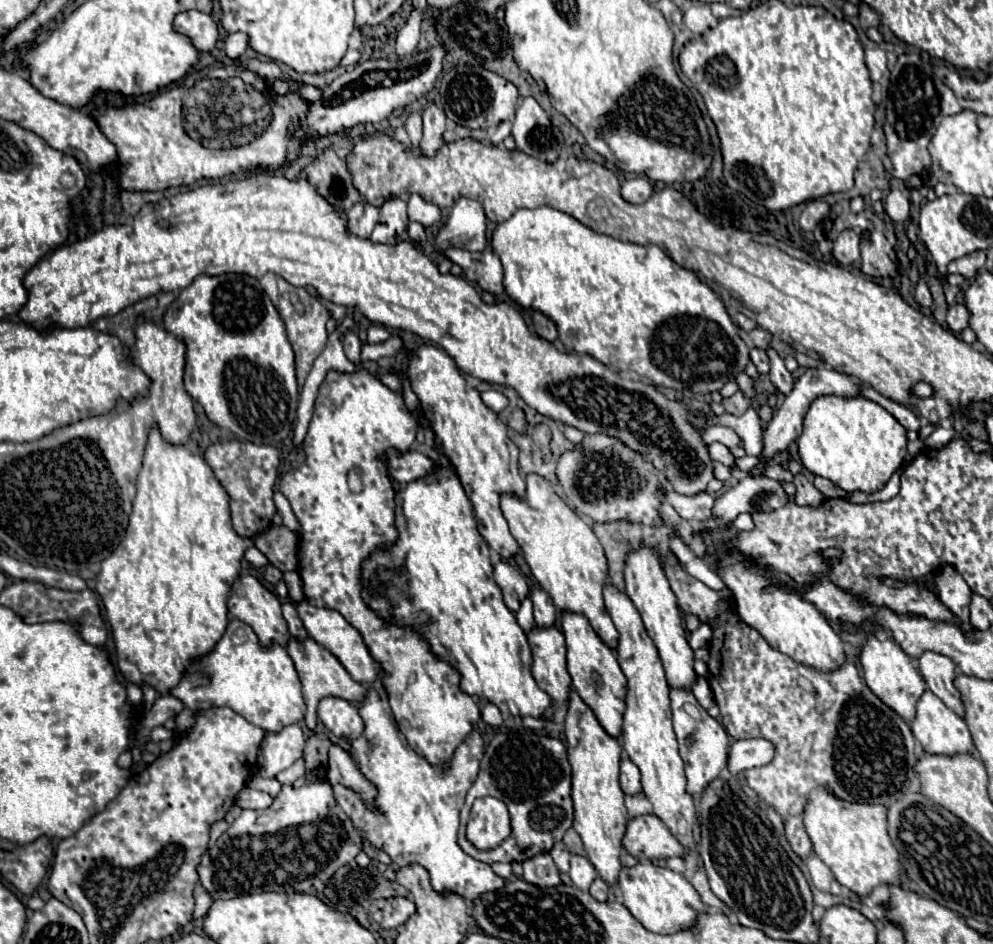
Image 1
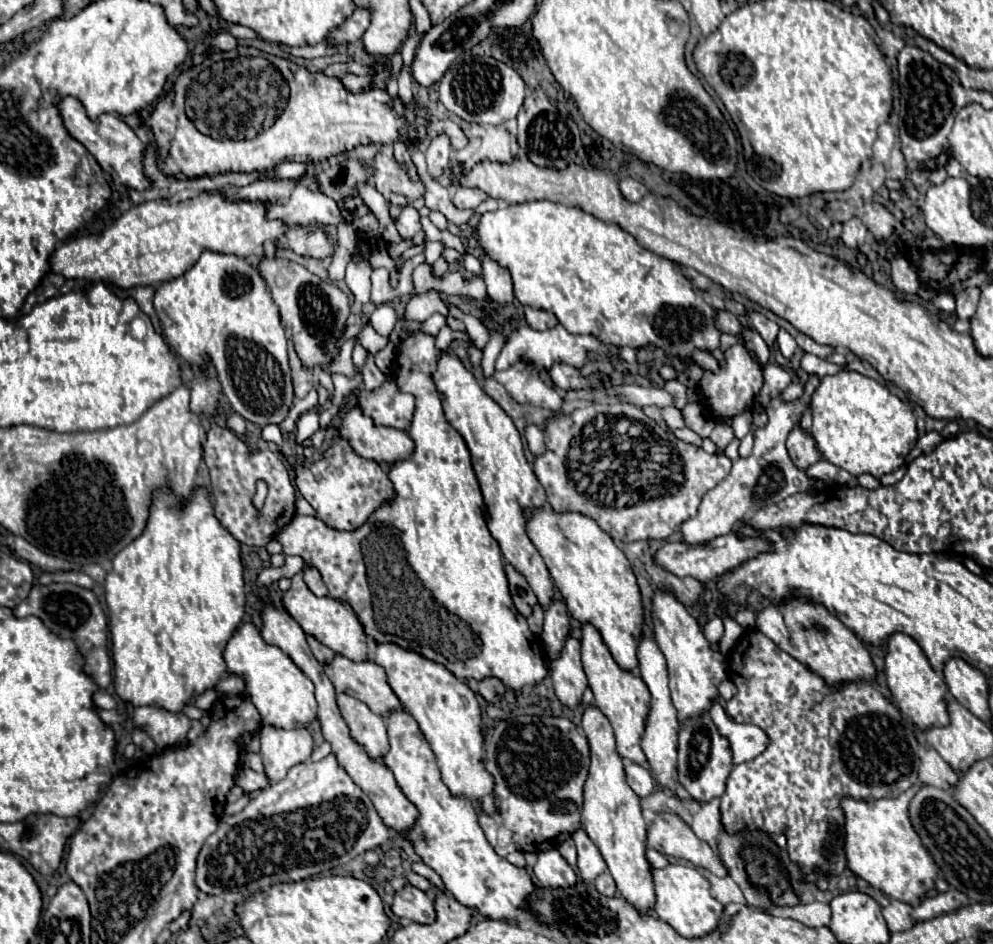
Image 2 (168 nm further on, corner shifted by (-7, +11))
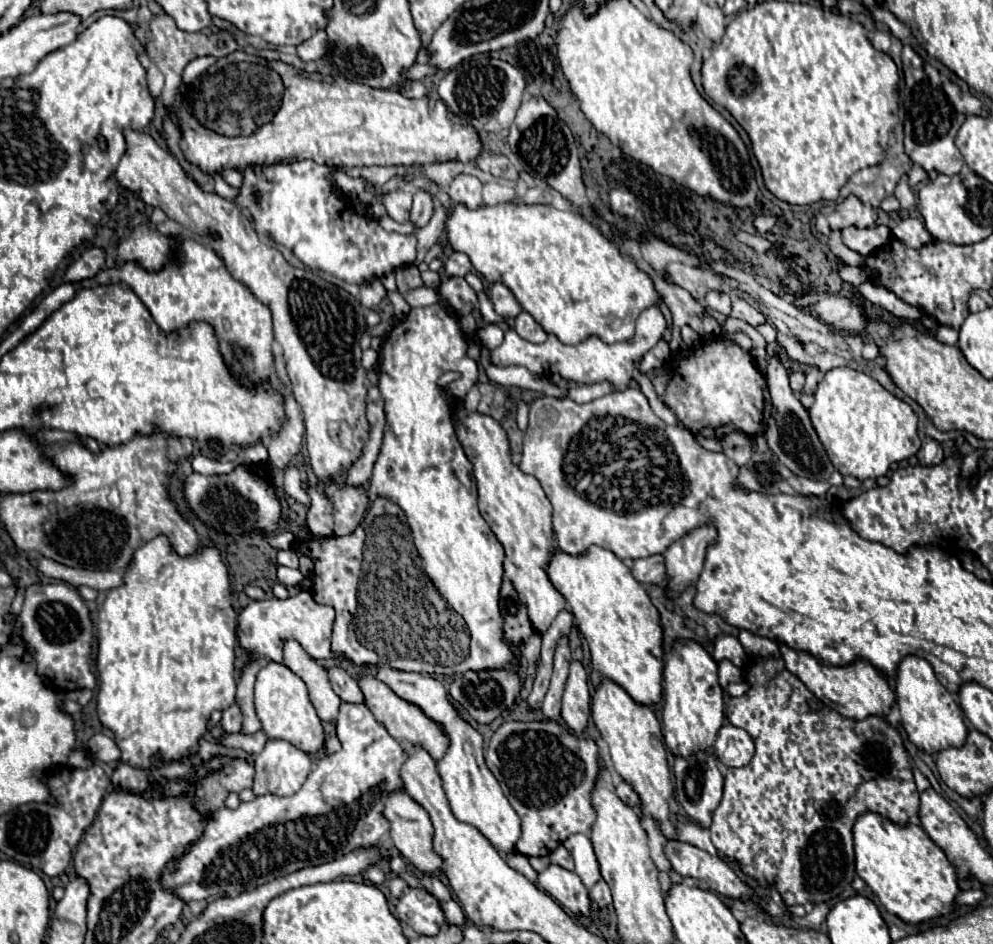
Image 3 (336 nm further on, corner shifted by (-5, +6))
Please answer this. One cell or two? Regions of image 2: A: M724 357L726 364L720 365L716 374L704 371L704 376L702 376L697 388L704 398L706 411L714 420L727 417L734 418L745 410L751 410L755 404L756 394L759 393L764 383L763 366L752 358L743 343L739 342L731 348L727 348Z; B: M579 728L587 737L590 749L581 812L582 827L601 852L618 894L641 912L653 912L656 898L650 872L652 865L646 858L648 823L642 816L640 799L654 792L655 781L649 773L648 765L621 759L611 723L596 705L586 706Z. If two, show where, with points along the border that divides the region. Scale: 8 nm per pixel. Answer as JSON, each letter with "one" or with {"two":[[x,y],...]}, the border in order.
{"A":"one","B":{"two":[[624,759],[622,764],[626,784],[640,798]]}}

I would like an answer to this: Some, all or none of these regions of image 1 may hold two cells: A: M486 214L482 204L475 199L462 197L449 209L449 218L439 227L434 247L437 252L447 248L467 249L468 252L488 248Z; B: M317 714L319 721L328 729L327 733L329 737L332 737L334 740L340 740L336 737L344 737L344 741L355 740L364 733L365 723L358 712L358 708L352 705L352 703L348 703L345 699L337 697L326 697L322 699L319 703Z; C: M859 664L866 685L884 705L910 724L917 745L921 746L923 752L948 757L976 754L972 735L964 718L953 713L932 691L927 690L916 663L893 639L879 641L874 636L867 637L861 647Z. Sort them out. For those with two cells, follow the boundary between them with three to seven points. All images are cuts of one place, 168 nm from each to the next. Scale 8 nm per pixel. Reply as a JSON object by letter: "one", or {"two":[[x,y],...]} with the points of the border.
{"A":"one","B":"one","C":{"two":[[927,690],[917,699],[915,718],[912,722],[908,723]]}}

